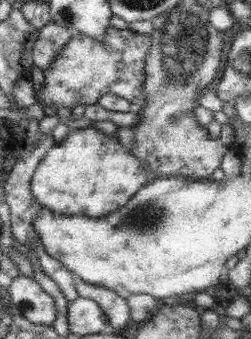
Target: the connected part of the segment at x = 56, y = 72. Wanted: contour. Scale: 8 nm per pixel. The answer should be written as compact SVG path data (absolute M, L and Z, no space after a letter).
M109 27L101 41L95 41L84 33L76 32L73 39L58 54L53 69L43 71L46 87L36 91L37 97L50 108L73 108L76 105L96 104L96 100L106 93L126 99L134 109L145 103L142 86L145 80L145 59L152 41L127 29Z

